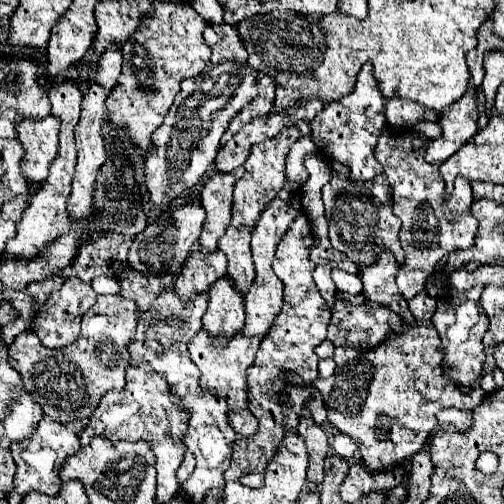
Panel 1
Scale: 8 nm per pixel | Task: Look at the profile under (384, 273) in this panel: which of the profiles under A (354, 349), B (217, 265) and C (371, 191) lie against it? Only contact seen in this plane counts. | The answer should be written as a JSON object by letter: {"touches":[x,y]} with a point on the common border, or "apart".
{"A":{"touches":[384,306]},"B":"apart","C":{"touches":[378,254]}}

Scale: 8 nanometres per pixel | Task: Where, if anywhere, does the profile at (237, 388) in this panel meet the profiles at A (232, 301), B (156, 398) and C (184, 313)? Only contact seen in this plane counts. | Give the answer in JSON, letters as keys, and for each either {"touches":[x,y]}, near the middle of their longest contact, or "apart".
{"A":{"touches":[220,337]},"B":"apart","C":{"touches":[199,373]}}

